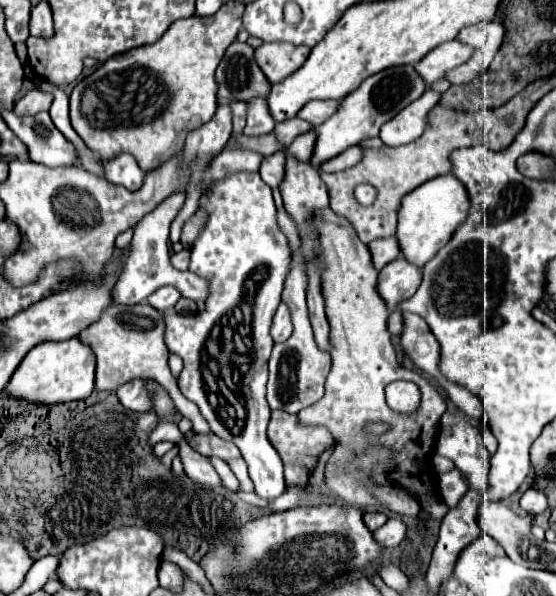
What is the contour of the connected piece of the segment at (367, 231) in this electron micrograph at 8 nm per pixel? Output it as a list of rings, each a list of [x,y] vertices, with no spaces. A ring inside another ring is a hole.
[[[437,104],[429,116],[427,116],[427,128],[425,132],[411,144],[405,146],[381,146],[381,148],[365,148],[363,150],[363,158],[359,164],[343,170],[343,172],[321,172],[323,182],[327,184],[329,190],[329,198],[331,198],[331,208],[345,216],[347,220],[351,220],[351,224],[355,226],[359,240],[363,244],[369,244],[377,238],[387,238],[395,234],[395,226],[397,226],[397,210],[401,204],[401,198],[405,194],[409,194],[411,190],[415,190],[417,186],[421,186],[423,182],[449,174],[451,172],[451,162],[449,162],[449,154],[455,148],[465,148],[465,146],[473,146],[475,138],[479,138],[481,134],[489,132],[495,124],[495,112],[493,110],[481,110],[481,112],[457,112],[451,108],[443,108],[441,104]],[[359,184],[371,184],[377,190],[375,202],[367,208],[363,208],[355,196],[353,190]]]

